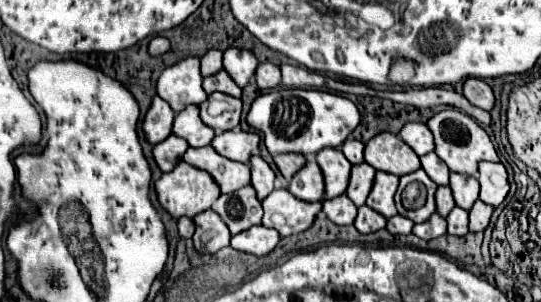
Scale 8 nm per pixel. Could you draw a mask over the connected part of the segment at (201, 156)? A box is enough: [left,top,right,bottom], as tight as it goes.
[183,146,251,194]

